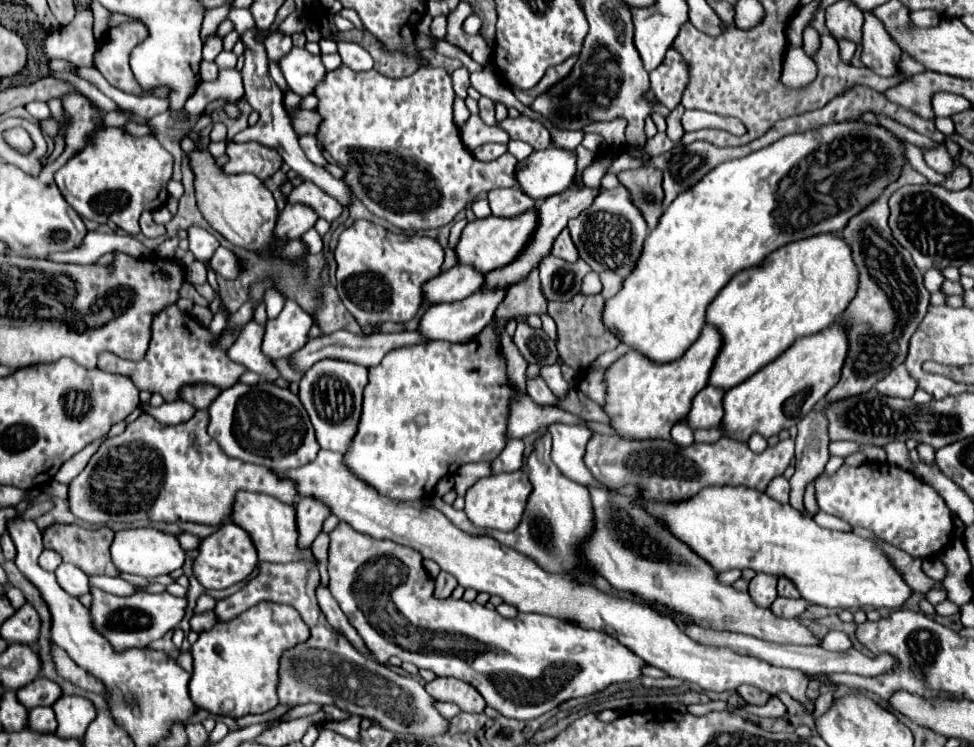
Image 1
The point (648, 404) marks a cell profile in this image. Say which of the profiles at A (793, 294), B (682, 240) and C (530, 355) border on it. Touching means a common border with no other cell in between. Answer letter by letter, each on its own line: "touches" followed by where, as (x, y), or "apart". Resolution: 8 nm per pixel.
A: touches (718, 352)
B: touches (673, 359)
C: apart

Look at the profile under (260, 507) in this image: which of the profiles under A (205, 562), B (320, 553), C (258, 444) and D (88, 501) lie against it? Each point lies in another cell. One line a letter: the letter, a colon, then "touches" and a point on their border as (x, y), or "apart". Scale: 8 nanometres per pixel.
A: touches (256, 553)
B: touches (312, 555)
C: apart
D: touches (260, 493)

